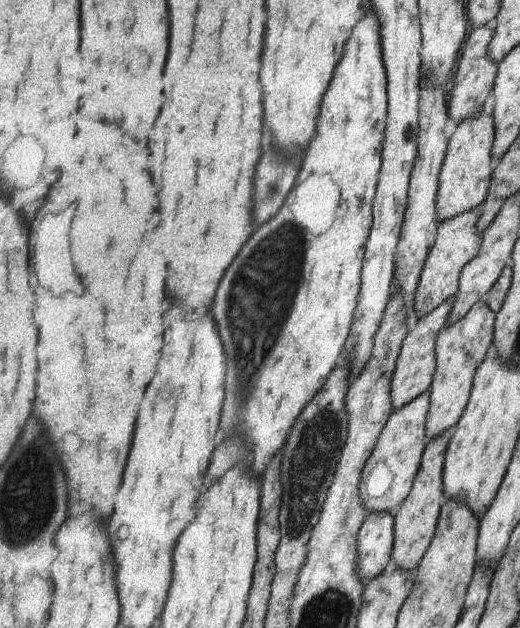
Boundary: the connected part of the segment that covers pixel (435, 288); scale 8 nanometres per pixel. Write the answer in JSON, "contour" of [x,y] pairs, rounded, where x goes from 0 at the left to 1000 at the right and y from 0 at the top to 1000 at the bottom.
{"contour":[[[912,330],[904,336],[875,342],[858,352],[840,354],[838,377],[823,406],[808,428],[808,441],[800,447],[800,463],[792,479],[792,495],[804,508],[823,502],[846,482],[871,473],[879,465],[879,444],[885,428],[921,403],[925,373],[915,371],[915,349],[923,342],[923,331]]]}

